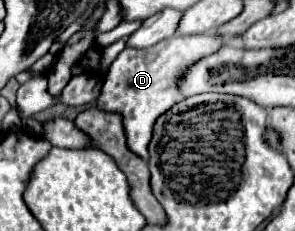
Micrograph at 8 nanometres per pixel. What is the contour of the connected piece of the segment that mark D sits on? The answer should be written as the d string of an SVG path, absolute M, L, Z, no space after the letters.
M198 34L198 36L172 36L156 46L146 50L124 48L118 58L112 62L110 72L106 74L102 92L96 104L102 110L116 110L124 116L124 130L128 148L140 158L148 158L148 142L152 138L152 126L160 114L170 110L184 96L178 92L178 76L182 70L196 60L214 54L224 44L224 38L218 34Z

